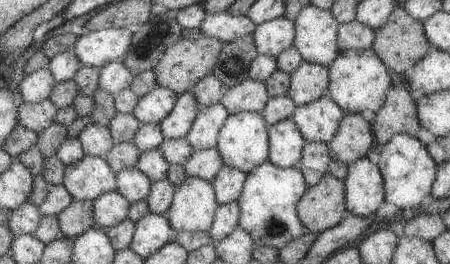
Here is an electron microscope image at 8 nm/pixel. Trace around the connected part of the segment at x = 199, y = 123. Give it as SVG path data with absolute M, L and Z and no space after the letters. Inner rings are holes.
M220 101L209 107L200 108L189 131L184 135L185 141L194 150L214 147L219 128L227 116Z

